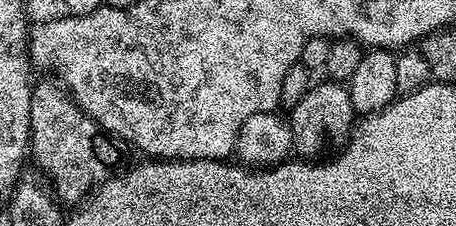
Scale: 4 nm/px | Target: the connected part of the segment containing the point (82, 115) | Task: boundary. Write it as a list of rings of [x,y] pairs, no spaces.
[[[51,81],[38,82],[31,90],[29,153],[35,156],[38,172],[45,175],[54,196],[64,206],[75,207],[116,168],[121,145],[87,115],[62,84]]]

